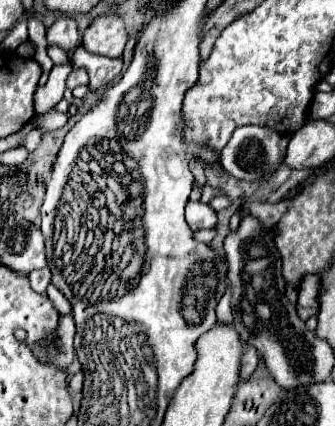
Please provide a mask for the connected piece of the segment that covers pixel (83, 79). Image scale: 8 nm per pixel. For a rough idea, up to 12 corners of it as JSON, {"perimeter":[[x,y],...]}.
{"perimeter":[[85,69],[71,71],[67,87],[89,85],[89,75]]}

